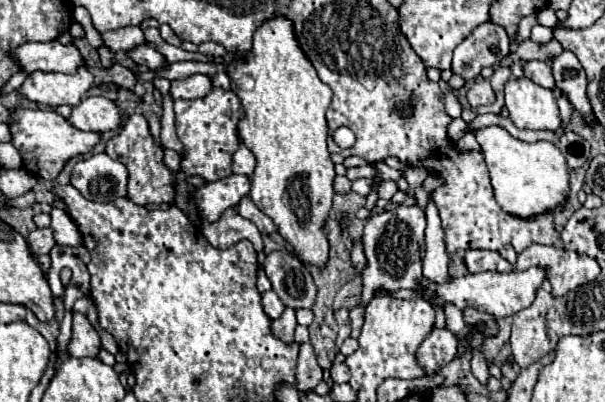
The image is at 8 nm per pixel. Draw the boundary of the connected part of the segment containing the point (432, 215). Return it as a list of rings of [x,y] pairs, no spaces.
[[[428,193],[428,205],[426,205],[426,257],[424,257],[424,277],[432,283],[446,283],[450,281],[448,275],[448,261],[450,255],[446,253],[444,245],[444,233],[438,209],[432,201],[432,193]]]

